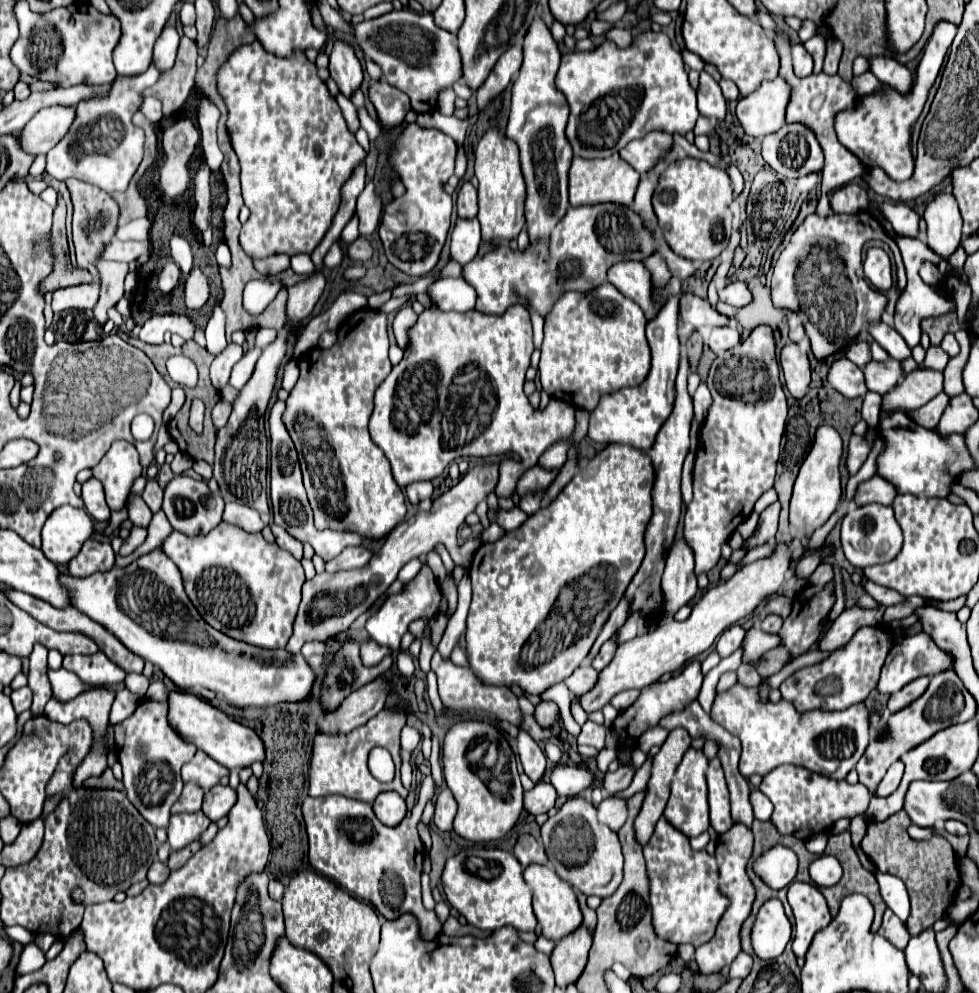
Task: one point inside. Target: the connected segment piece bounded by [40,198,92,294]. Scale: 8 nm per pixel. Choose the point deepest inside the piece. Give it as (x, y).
(64, 274)

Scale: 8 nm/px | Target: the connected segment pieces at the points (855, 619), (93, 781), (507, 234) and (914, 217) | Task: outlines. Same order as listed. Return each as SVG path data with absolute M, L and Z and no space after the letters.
M846 608L822 634L818 648L822 652L834 652L846 644L860 626L876 626L882 622L882 610L864 610L864 608Z
M106 768L106 770L99 777L92 777L85 780L83 782L83 786L85 788L124 790L123 782L115 778L111 768Z
M490 128L476 146L476 178L478 178L478 222L482 226L482 240L498 248L502 242L514 240L524 228L524 198L526 186L520 172L518 146L504 138L496 128Z
M872 202L870 210L880 210L886 214L886 218L892 218L892 226L902 236L918 236L918 220L920 216L906 204L878 204Z

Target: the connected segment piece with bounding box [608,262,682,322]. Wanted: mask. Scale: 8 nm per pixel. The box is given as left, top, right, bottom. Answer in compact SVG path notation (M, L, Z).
M618 262L608 270L608 282L614 284L624 296L632 298L646 314L646 320L650 322L656 316L656 308L660 308L672 294L678 294L682 290L680 280L672 278L668 286L664 288L660 300L654 300L654 286L652 286L652 274L648 274L648 268L642 262Z

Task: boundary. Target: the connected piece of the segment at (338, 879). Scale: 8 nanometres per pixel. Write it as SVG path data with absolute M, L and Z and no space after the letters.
M426 776L418 788L418 801L410 816L406 816L398 826L392 826L392 828L384 826L376 818L370 804L354 802L352 798L332 794L328 798L310 798L308 796L302 802L302 814L304 814L304 822L306 822L308 840L310 840L308 856L310 856L310 864L314 866L314 870L324 874L326 878L334 880L336 884L346 888L356 898L370 902L376 908L376 912L380 916L384 916L386 920L396 920L402 914L416 916L418 924L420 924L420 936L426 940L432 940L434 936L438 936L440 928L442 928L436 914L424 910L422 888L420 888L420 872L422 872L422 858L424 858L424 852L420 852L420 848L424 848L424 844L418 838L416 822L420 821L426 802L432 798L432 794L434 794L434 782L432 782L432 776Z

